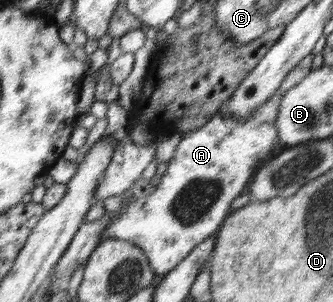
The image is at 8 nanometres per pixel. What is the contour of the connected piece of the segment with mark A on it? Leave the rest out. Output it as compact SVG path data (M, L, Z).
M313 54L305 56L275 94L245 120L233 120L231 116L217 113L200 129L182 135L164 176L149 196L141 196L129 203L121 195L106 198L103 201L106 213L114 212L114 218L101 235L100 242L119 239L141 247L158 281L193 248L215 235L231 212L231 202L243 194L251 177L278 143L275 121L281 97L311 73L313 61Z

